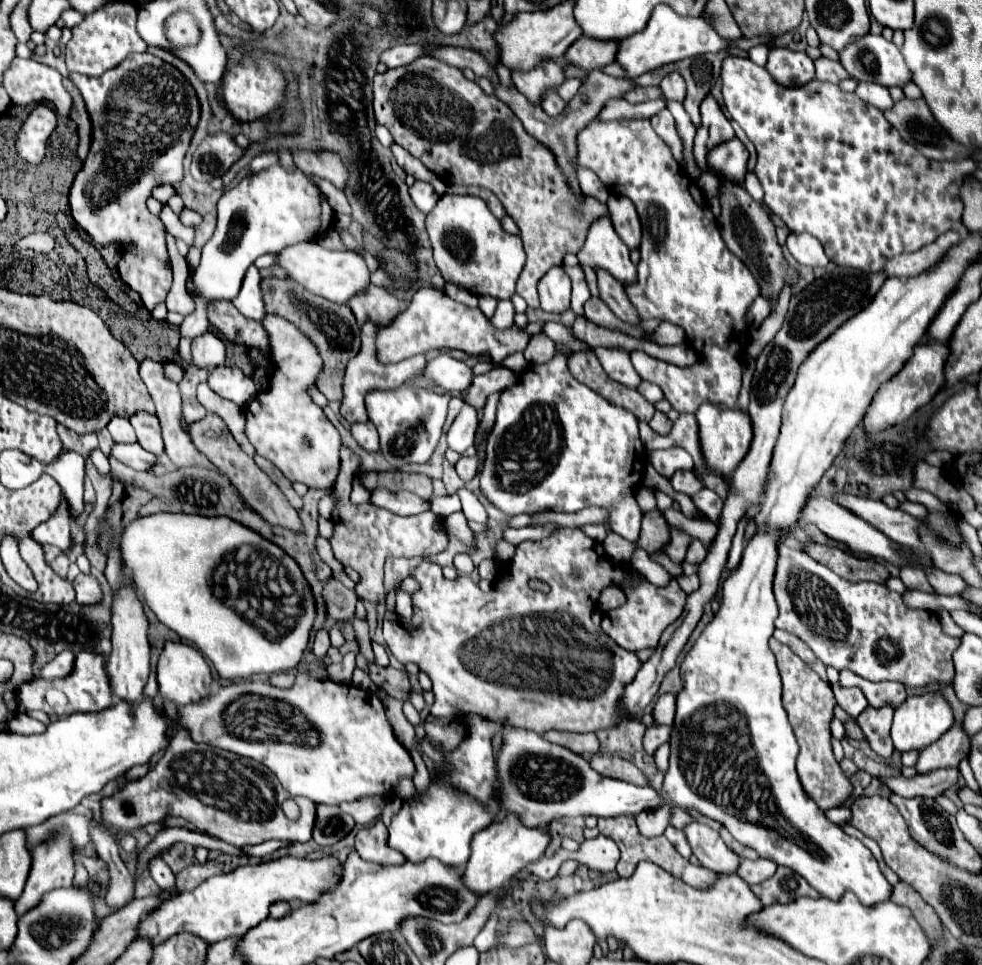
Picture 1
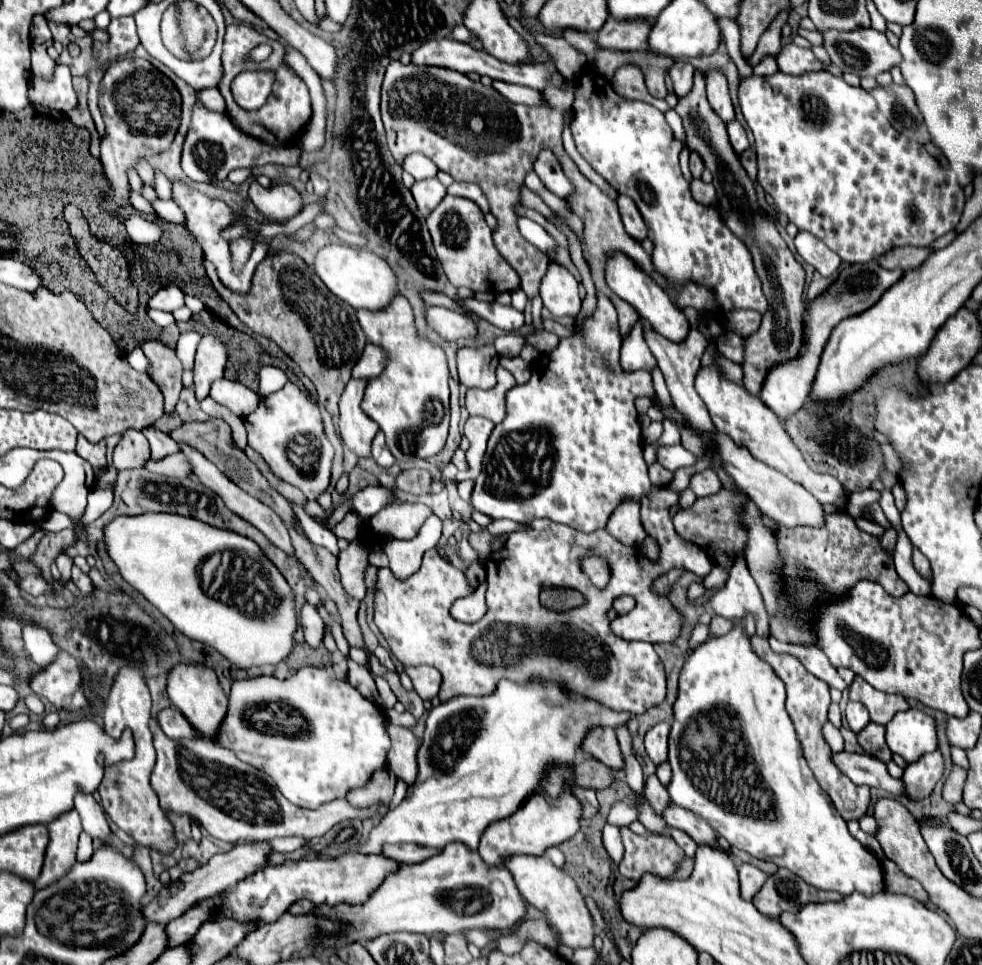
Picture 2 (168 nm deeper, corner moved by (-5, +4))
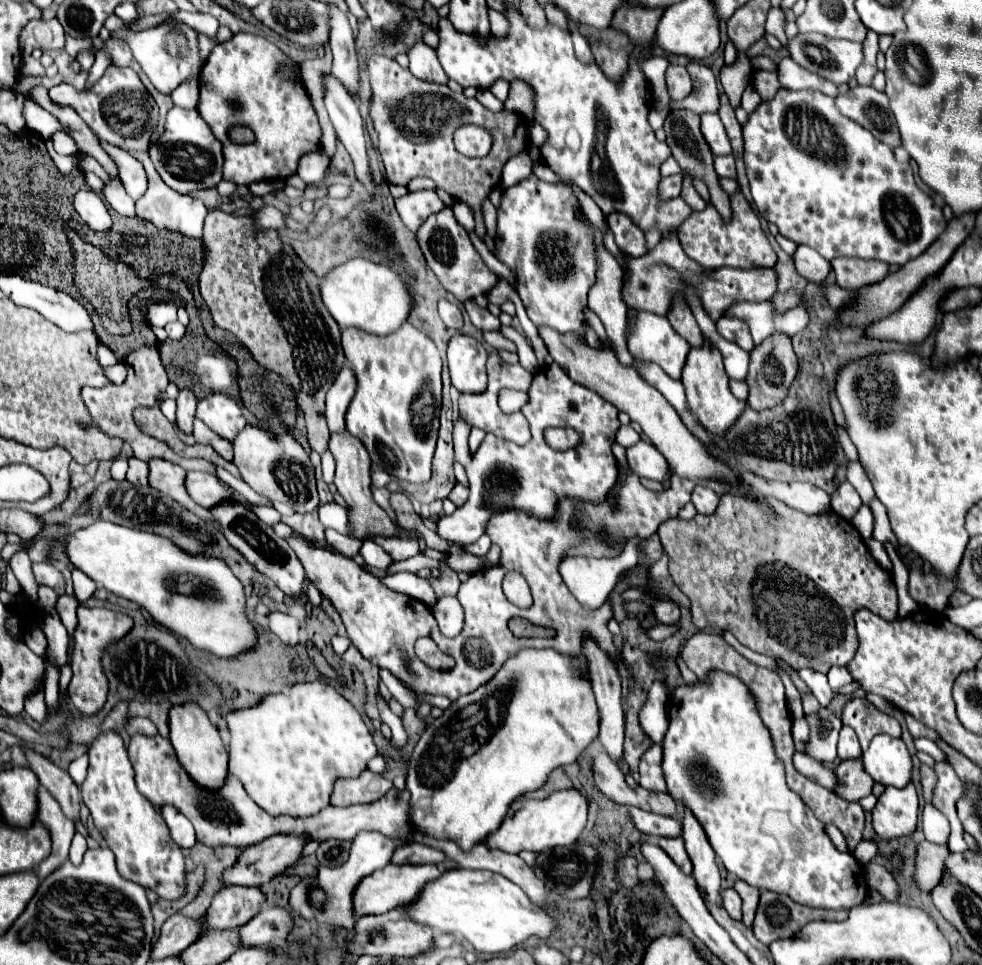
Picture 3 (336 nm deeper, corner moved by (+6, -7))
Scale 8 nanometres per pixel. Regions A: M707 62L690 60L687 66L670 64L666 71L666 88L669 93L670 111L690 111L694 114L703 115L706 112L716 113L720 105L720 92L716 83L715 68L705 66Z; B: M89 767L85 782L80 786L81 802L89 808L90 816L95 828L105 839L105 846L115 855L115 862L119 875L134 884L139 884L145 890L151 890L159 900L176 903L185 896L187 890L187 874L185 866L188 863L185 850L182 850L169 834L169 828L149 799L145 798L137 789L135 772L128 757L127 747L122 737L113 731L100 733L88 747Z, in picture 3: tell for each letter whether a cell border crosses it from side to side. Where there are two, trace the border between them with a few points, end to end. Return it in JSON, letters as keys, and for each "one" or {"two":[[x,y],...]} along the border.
{"A":{"two":[[685,66],[691,80],[691,90],[681,99],[670,99]]},"B":"one"}

